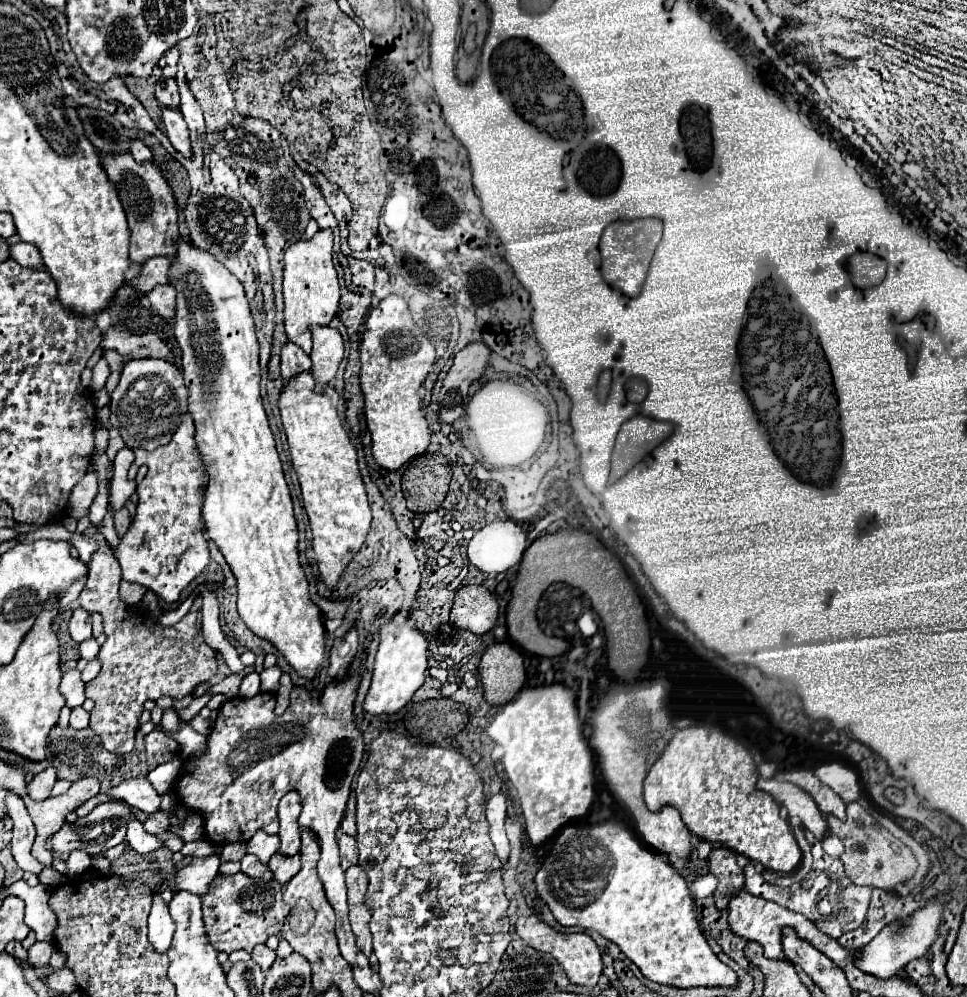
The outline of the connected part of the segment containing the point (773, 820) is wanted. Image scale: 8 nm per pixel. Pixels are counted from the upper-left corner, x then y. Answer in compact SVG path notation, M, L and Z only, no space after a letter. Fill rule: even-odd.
M689 726L679 730L665 754L645 778L645 804L651 812L663 806L679 810L691 836L723 844L773 872L793 872L801 862L801 848L791 826L779 814L779 804L757 790L757 764L749 750L717 726Z

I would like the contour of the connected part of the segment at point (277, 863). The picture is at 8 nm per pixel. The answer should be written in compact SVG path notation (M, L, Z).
M275 854L269 862L269 870L273 872L275 880L285 884L289 882L299 870L301 870L301 860L299 860L299 854L295 856L283 856L283 854Z

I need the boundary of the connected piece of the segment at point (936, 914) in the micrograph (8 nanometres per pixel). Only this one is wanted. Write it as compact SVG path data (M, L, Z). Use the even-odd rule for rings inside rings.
M941 894L941 896L935 896L933 900L929 900L921 910L917 910L909 922L905 922L903 926L887 926L885 930L881 930L873 942L869 942L869 946L861 948L861 956L857 960L857 966L859 970L867 972L867 974L873 974L877 978L891 978L895 976L905 964L909 964L911 960L915 958L921 958L929 946L933 944L933 940L937 938L937 930L939 930L939 924L941 924L941 912L943 912L943 904L949 896L947 894Z

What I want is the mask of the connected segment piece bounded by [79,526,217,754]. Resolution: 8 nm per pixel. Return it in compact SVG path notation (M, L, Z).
M89 526L83 538L101 540L101 550L93 556L89 564L89 578L79 596L81 608L97 612L103 616L103 626L107 642L99 652L101 670L95 680L85 684L85 694L95 702L91 712L91 728L101 736L103 746L113 754L127 754L133 750L135 732L139 726L139 714L143 712L145 700L157 700L161 694L169 694L179 700L193 692L201 682L207 682L217 672L217 652L207 646L201 636L201 596L195 598L189 614L171 628L147 628L141 616L129 612L127 604L121 600L119 586L122 579L121 568L113 558L103 536Z

